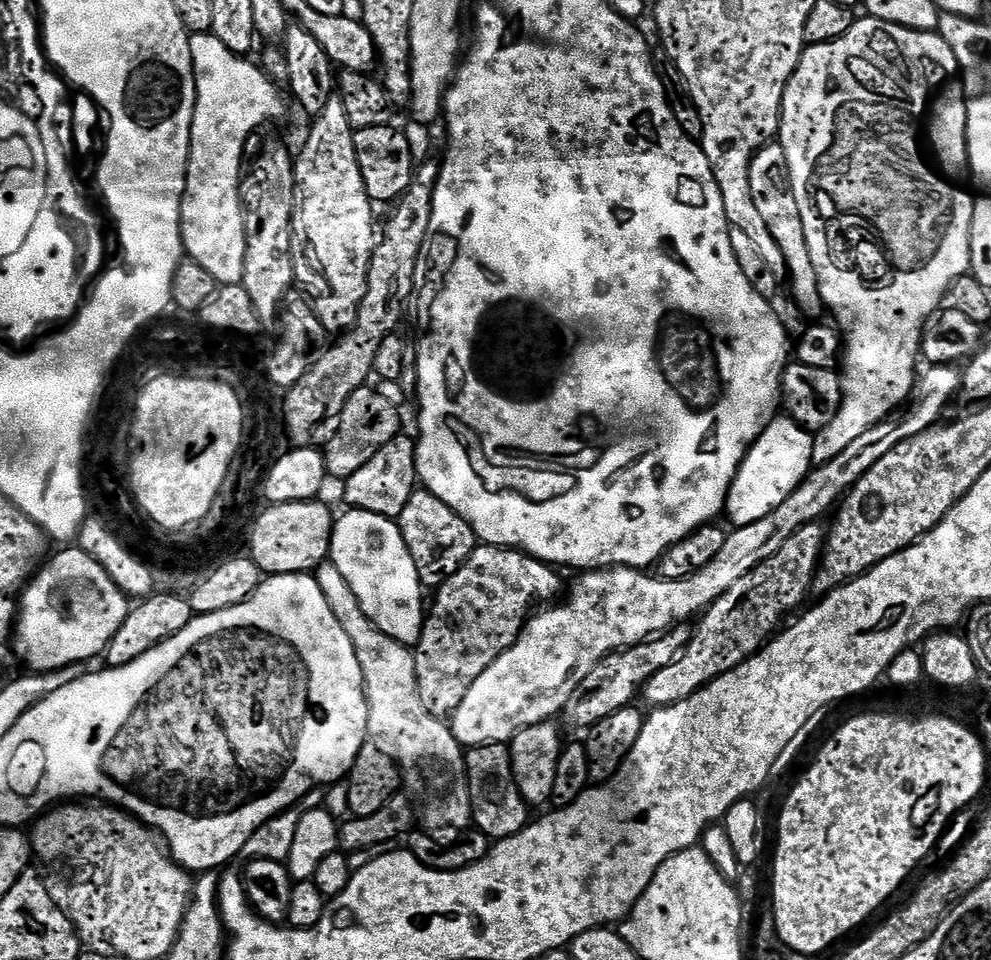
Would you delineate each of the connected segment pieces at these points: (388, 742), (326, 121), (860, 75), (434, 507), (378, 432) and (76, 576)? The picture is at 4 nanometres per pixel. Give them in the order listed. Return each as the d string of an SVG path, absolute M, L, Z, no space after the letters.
M330 560L321 564L314 575L334 618L338 619L338 624L350 638L362 666L371 739L379 742L396 761L403 787L409 788L407 791L418 805L419 815L420 812L424 815L423 827L428 830L467 829L473 823L473 818L466 752L454 738L451 727L422 706L415 651L409 645L390 638L370 622L357 595L346 582L345 575Z
M333 94L326 102L326 110L311 121L312 129L304 140L304 149L295 157L296 190L298 193L298 224L304 227L304 236L320 263L320 272L332 293L314 300L316 316L325 333L343 334L356 322L356 312L368 289L368 271L372 265L372 252L378 243L378 224L372 221L374 201L366 194L362 170L358 170L358 154L354 154L354 130L346 118L346 106L340 95Z
M873 16L857 20L835 42L809 44L796 67L796 73L786 86L780 115L780 135L778 142L786 154L790 170L790 182L794 198L798 198L798 214L802 214L802 230L806 232L806 246L810 246L810 262L818 274L820 299L825 309L836 315L835 327L842 333L842 395L837 419L831 425L819 429L815 437L814 457L820 462L831 462L846 451L868 430L883 423L907 401L918 375L916 359L921 359L920 343L924 337L924 324L944 303L948 288L960 276L969 275L970 262L970 222L974 218L974 196L964 189L964 175L969 175L968 143L966 142L966 110L968 100L954 50L940 36L939 31L923 32L917 28L907 28L889 20L879 20Z
M417 490L412 493L406 510L398 517L400 533L414 558L418 578L425 589L435 590L445 584L470 558L478 546L476 532L446 502L442 502L433 492Z
M365 386L354 390L344 409L338 413L340 425L337 426L328 448L326 447L329 477L337 476L337 481L340 482L347 480L355 472L362 470L362 466L366 466L366 462L370 462L370 458L374 458L374 454L382 450L382 446L401 435L400 411L397 405L386 402L386 398L382 398L375 387Z
M78 546L65 548L68 549L58 553L52 561L49 559L33 575L18 600L18 615L14 621L14 652L36 674L58 672L61 668L99 657L114 638L116 628L122 626L130 607L129 597L125 596L124 591L113 582L110 574L106 574L104 567L94 557Z

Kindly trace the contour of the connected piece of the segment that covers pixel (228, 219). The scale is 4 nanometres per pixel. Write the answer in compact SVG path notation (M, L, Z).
M196 34L190 39L190 54L194 62L194 74L196 75L196 105L194 106L194 118L192 119L192 137L190 138L190 154L188 155L188 173L186 174L186 186L184 187L184 197L182 198L182 206L180 207L180 233L184 239L184 251L194 262L198 262L198 266L202 266L202 270L210 270L210 274L214 274L217 285L225 284L243 284L244 283L244 255L246 254L246 234L244 233L244 208L240 205L240 181L242 179L242 167L240 163L244 160L244 143L252 136L255 128L263 126L267 120L280 120L284 116L284 100L280 97L277 85L271 76L260 67L259 63L253 62L251 59L238 56L226 46L222 46L222 42L218 42L218 38L211 34Z

